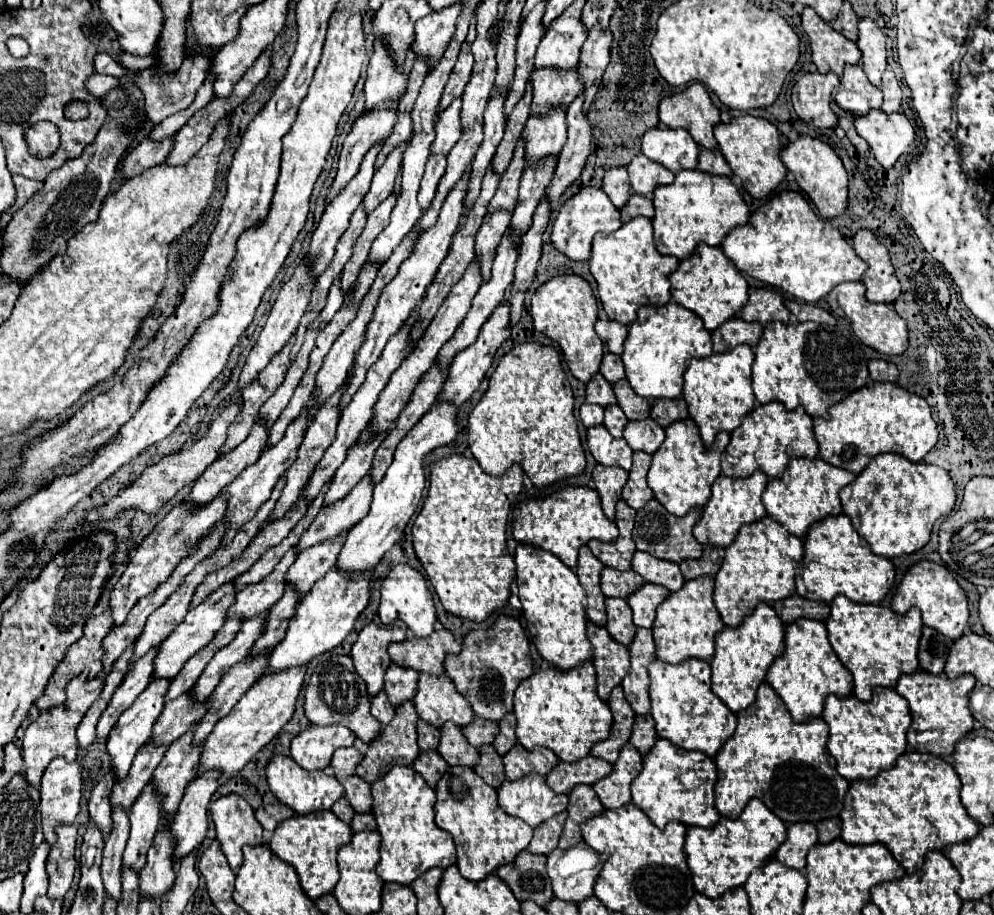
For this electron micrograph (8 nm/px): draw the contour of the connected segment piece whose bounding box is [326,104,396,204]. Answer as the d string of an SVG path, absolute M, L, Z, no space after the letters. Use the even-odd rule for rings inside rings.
M396 104L392 108L380 108L380 112L372 112L372 116L362 116L352 126L352 132L344 138L344 146L338 160L338 172L328 188L326 204L352 180L352 174L358 172L366 152L374 148L380 140L386 140L386 136L392 130L392 124L396 124Z

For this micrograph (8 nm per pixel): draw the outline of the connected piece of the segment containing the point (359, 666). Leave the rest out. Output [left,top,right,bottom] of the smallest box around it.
[352,622,406,696]

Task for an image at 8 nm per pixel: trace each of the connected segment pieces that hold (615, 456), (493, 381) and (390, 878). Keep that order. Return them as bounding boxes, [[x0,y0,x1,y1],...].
[[586,424,632,470],[468,342,586,486],[372,766,456,886]]

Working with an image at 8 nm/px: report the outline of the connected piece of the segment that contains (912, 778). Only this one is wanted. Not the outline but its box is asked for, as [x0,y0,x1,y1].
[840,750,978,874]

